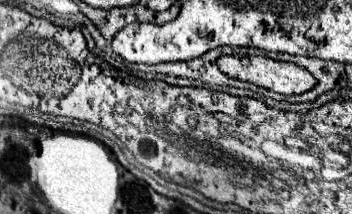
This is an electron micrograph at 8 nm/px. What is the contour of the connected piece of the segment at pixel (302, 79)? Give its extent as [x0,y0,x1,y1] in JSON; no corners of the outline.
[217,56,317,94]

